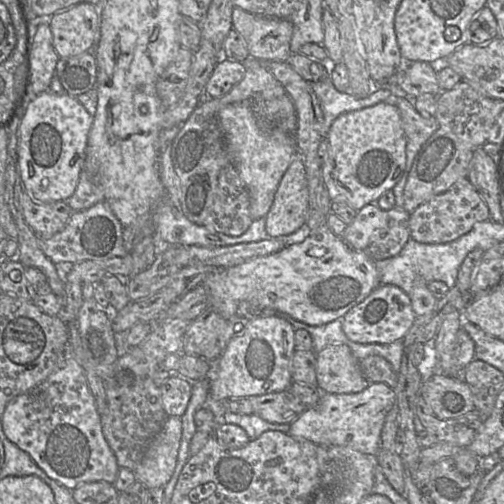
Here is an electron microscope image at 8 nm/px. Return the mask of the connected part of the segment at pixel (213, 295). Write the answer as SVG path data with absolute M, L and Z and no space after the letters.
M327 221L301 243L233 267L214 269L200 284L209 295L209 308L225 319L248 321L259 315L287 314L311 326L341 319L381 285L376 262L334 235Z

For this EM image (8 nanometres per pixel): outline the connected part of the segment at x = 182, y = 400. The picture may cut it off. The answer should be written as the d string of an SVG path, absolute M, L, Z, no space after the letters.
M180 375L167 378L160 386L163 408L168 416L185 413L191 398L193 384Z

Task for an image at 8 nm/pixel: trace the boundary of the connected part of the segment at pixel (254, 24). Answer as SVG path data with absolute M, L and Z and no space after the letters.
M233 7L232 28L245 40L250 58L287 61L291 54L293 25L290 19L266 17Z

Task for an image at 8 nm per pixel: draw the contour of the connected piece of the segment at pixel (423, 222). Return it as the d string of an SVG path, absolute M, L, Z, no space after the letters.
M468 178L457 181L449 190L419 205L410 213L411 238L423 243L445 243L469 232L475 223L489 220L488 206Z

